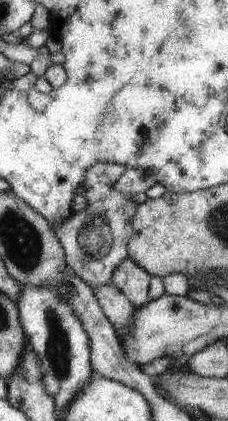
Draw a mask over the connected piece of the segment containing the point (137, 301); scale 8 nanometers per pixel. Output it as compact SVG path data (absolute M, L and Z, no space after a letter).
M128 257L114 269L111 283L126 297L134 310L140 310L151 300L148 298L149 276L138 265L135 265Z

